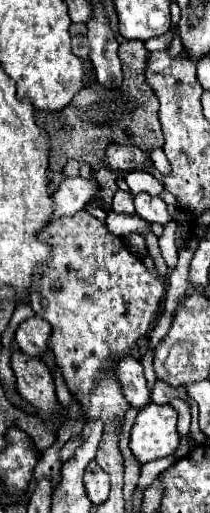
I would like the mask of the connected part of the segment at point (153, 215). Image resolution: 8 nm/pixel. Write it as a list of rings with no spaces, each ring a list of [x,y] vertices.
[[[139,193],[135,195],[135,211],[141,219],[145,219],[147,223],[159,223],[159,225],[167,225],[171,221],[169,213],[167,213],[167,205],[161,197],[153,197],[149,193]]]

